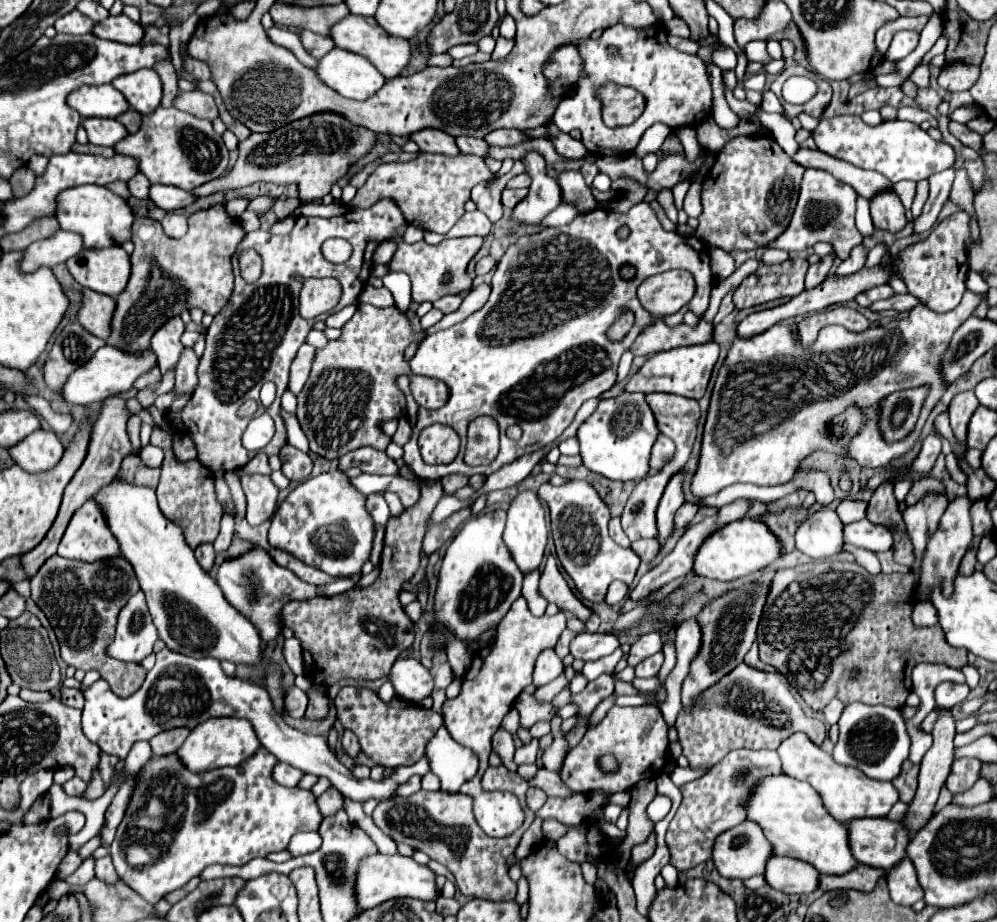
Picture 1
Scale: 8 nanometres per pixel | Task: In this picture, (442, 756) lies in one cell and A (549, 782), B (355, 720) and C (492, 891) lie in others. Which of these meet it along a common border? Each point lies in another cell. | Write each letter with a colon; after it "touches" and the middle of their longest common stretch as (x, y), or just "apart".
A: apart
B: touches (429, 739)
C: touches (449, 792)

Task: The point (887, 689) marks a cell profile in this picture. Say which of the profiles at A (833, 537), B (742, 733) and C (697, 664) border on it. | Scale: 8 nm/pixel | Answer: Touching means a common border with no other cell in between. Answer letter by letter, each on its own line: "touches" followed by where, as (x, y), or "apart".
A: touches (824, 559)
B: touches (783, 676)
C: touches (762, 610)

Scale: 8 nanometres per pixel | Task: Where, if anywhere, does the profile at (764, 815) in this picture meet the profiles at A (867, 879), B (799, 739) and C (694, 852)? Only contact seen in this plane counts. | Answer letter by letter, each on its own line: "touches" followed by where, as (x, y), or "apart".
A: touches (839, 874)
B: touches (817, 794)
C: touches (751, 789)

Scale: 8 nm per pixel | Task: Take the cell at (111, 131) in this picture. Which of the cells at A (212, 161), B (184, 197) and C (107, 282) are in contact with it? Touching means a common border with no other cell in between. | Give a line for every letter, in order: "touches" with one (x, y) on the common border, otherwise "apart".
A: touches (119, 141)
B: apart
C: apart

